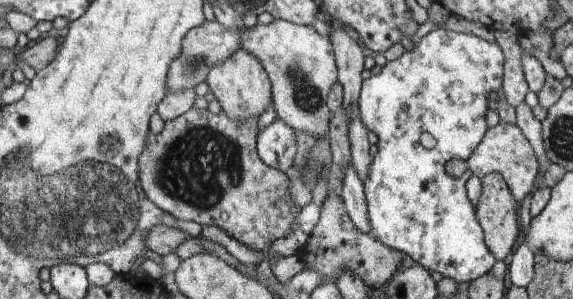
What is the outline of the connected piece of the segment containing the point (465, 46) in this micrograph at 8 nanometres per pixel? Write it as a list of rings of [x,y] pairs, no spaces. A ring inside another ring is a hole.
[[[426,28],[421,34],[420,41],[410,51],[405,51],[398,59],[388,61],[381,69],[381,73],[372,75],[364,81],[364,87],[361,88],[360,95],[360,112],[361,123],[368,125],[368,128],[377,135],[377,154],[369,167],[369,175],[365,179],[364,193],[367,203],[367,215],[369,215],[369,225],[371,225],[371,233],[376,240],[391,247],[393,249],[407,253],[413,261],[417,261],[428,271],[437,271],[443,277],[449,277],[457,281],[472,281],[479,279],[482,275],[487,274],[496,259],[487,249],[484,241],[484,231],[477,221],[474,207],[467,197],[466,186],[474,182],[473,173],[468,169],[461,177],[452,177],[445,170],[445,163],[450,159],[464,159],[473,153],[475,146],[483,139],[485,132],[488,130],[485,121],[485,113],[487,113],[489,99],[487,93],[498,91],[502,87],[503,79],[503,61],[505,61],[502,48],[495,43],[489,43],[470,33],[458,33],[444,28]]]

